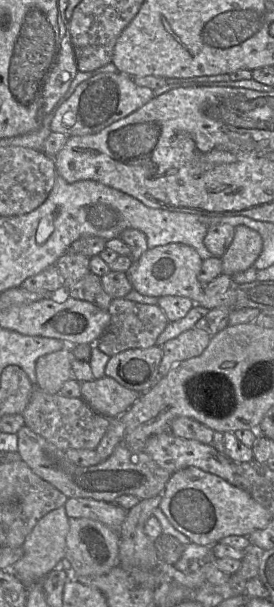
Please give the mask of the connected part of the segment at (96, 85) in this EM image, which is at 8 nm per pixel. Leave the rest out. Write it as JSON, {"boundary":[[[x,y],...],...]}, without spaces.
{"boundary":[[[99,73],[80,83],[72,95],[57,108],[50,129],[68,137],[95,134],[136,111],[153,97],[152,89],[138,86],[126,74]]]}

